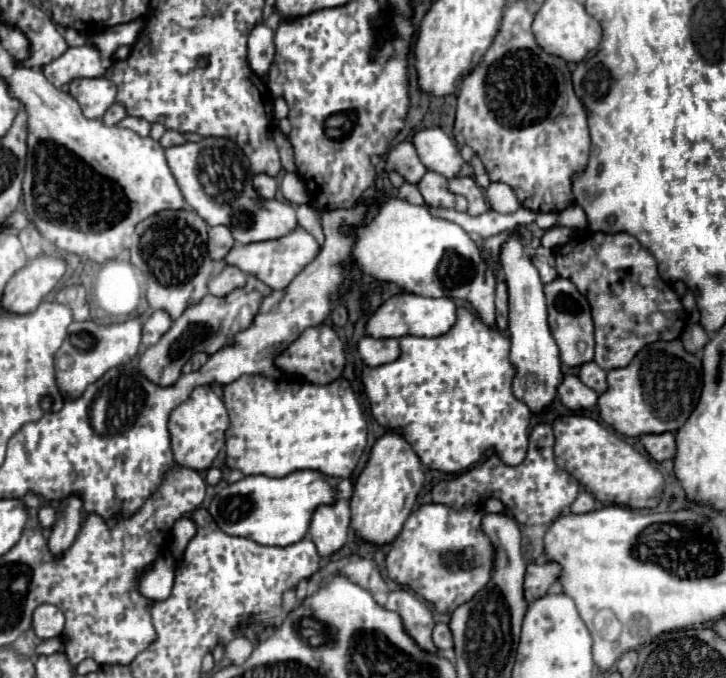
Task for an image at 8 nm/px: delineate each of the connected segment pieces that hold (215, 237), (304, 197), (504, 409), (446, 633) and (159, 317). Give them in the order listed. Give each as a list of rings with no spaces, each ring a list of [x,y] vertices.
[[[214,226],[208,230],[208,252],[212,260],[220,262],[232,246],[234,246],[234,238],[226,226]]]
[[[292,172],[292,174],[286,174],[286,176],[282,178],[280,188],[282,188],[284,198],[286,198],[288,202],[292,202],[292,204],[308,204],[308,202],[310,202],[306,184],[304,184],[302,178],[300,178],[298,174],[294,174],[294,172]]]
[[[458,307],[458,322],[450,329],[450,331],[438,338],[416,338],[416,336],[402,336],[400,338],[400,348],[402,354],[396,362],[390,364],[382,364],[376,366],[372,370],[364,370],[362,372],[362,384],[366,390],[366,396],[370,400],[370,408],[372,408],[372,416],[378,420],[380,426],[384,426],[386,430],[402,430],[402,434],[406,436],[406,440],[412,444],[412,448],[416,450],[416,454],[420,456],[422,464],[440,472],[464,472],[470,466],[478,464],[478,460],[482,460],[484,456],[496,454],[502,462],[506,462],[508,466],[518,466],[524,462],[526,458],[526,450],[528,450],[528,436],[530,436],[530,410],[524,402],[516,400],[516,396],[512,394],[512,378],[514,378],[514,366],[508,360],[508,352],[510,352],[510,338],[506,334],[502,334],[498,328],[494,326],[486,326],[484,322],[480,322],[474,314],[464,307]]]
[[[438,622],[436,628],[434,628],[432,638],[434,638],[434,644],[436,644],[440,650],[450,650],[450,648],[454,648],[454,638],[452,638],[452,632],[450,632],[448,624]]]
[[[164,310],[152,312],[152,314],[146,318],[144,328],[142,328],[142,344],[144,344],[144,346],[156,344],[156,342],[166,334],[166,330],[170,330],[172,324],[174,324],[174,320],[172,320]]]

